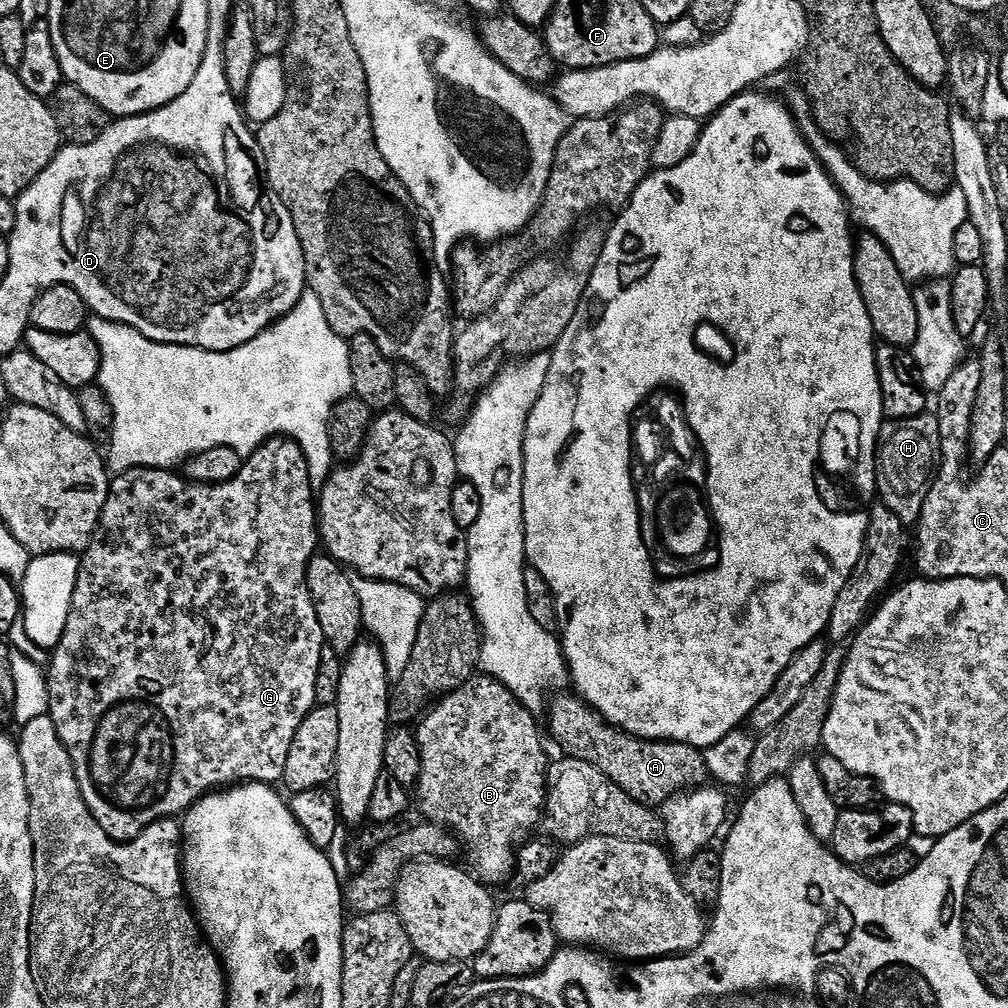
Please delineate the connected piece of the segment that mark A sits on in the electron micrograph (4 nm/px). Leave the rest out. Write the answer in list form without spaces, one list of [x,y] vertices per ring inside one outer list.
[[[574,694],[558,696],[548,706],[550,734],[567,759],[589,762],[635,801],[659,808],[680,791],[703,787],[709,779],[703,753],[689,744],[644,740],[613,728]]]

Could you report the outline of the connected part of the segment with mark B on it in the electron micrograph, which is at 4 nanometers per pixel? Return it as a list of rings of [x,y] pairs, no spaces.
[[[476,674],[458,690],[449,692],[431,710],[425,711],[424,721],[414,728],[421,758],[418,791],[420,804],[428,815],[425,817],[468,843],[469,869],[476,879],[488,886],[511,877],[517,844],[542,820],[550,759],[544,753],[544,740],[532,716],[535,716],[533,709],[506,690],[506,686],[491,676]]]

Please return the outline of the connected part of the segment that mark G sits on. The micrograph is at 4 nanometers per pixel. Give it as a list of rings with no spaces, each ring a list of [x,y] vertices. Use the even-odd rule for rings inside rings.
[[[274,436],[260,447],[259,453],[245,459],[236,477],[230,478],[221,484],[192,483],[183,475],[163,468],[132,468],[129,472],[119,473],[108,485],[108,497],[104,503],[104,509],[100,515],[100,521],[96,532],[89,540],[87,548],[83,549],[80,556],[80,569],[78,570],[78,582],[74,586],[74,598],[70,602],[70,618],[66,618],[66,630],[62,630],[62,638],[56,647],[51,649],[52,665],[47,665],[48,677],[48,714],[54,722],[58,732],[58,738],[66,746],[70,758],[74,762],[74,770],[78,786],[82,792],[82,798],[90,810],[90,814],[102,826],[102,830],[117,842],[127,842],[140,835],[155,821],[176,818],[187,812],[200,800],[200,797],[225,786],[235,786],[241,782],[253,784],[279,785],[284,778],[286,770],[286,758],[290,754],[290,742],[294,742],[294,734],[298,734],[298,726],[302,726],[304,719],[317,707],[315,700],[315,679],[318,678],[320,659],[325,646],[322,626],[318,626],[318,614],[312,605],[312,599],[308,593],[306,582],[306,570],[312,557],[318,552],[318,504],[314,499],[314,485],[310,478],[308,463],[304,457],[304,451],[298,446],[298,442],[289,440],[287,436]],[[136,572],[144,580],[136,580]]]

